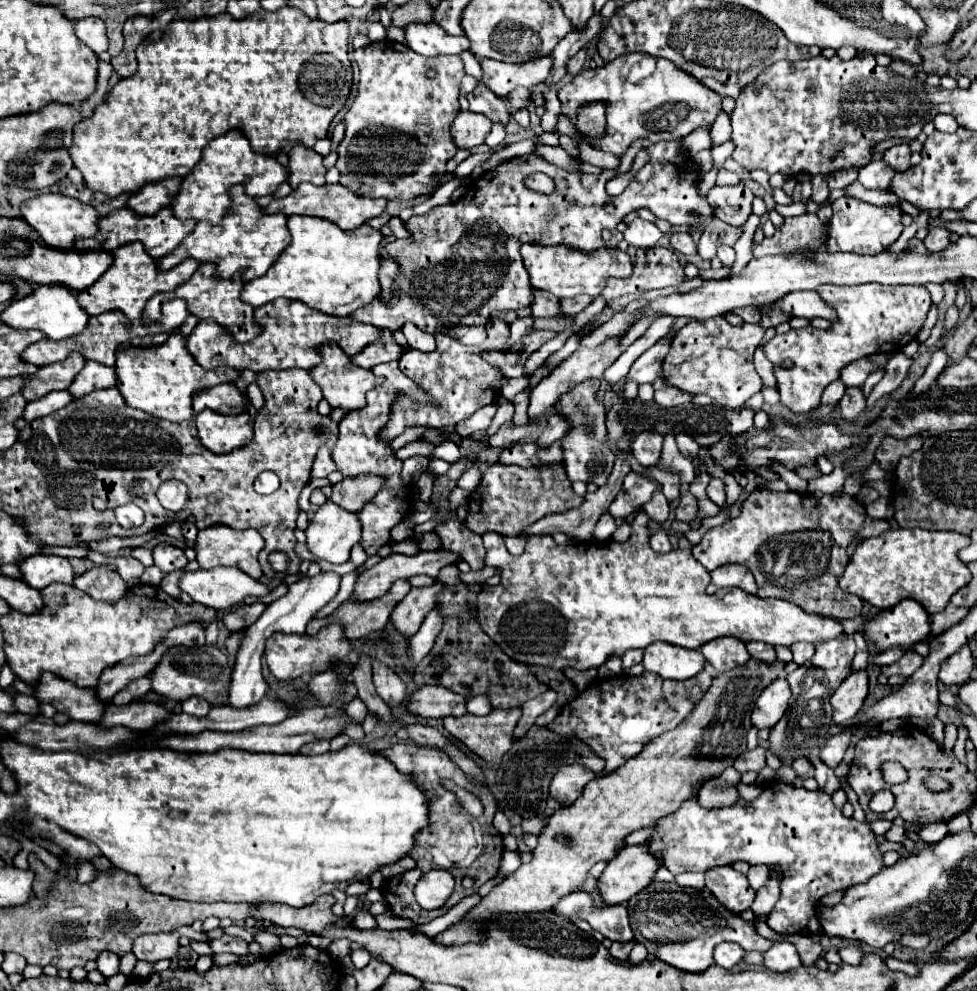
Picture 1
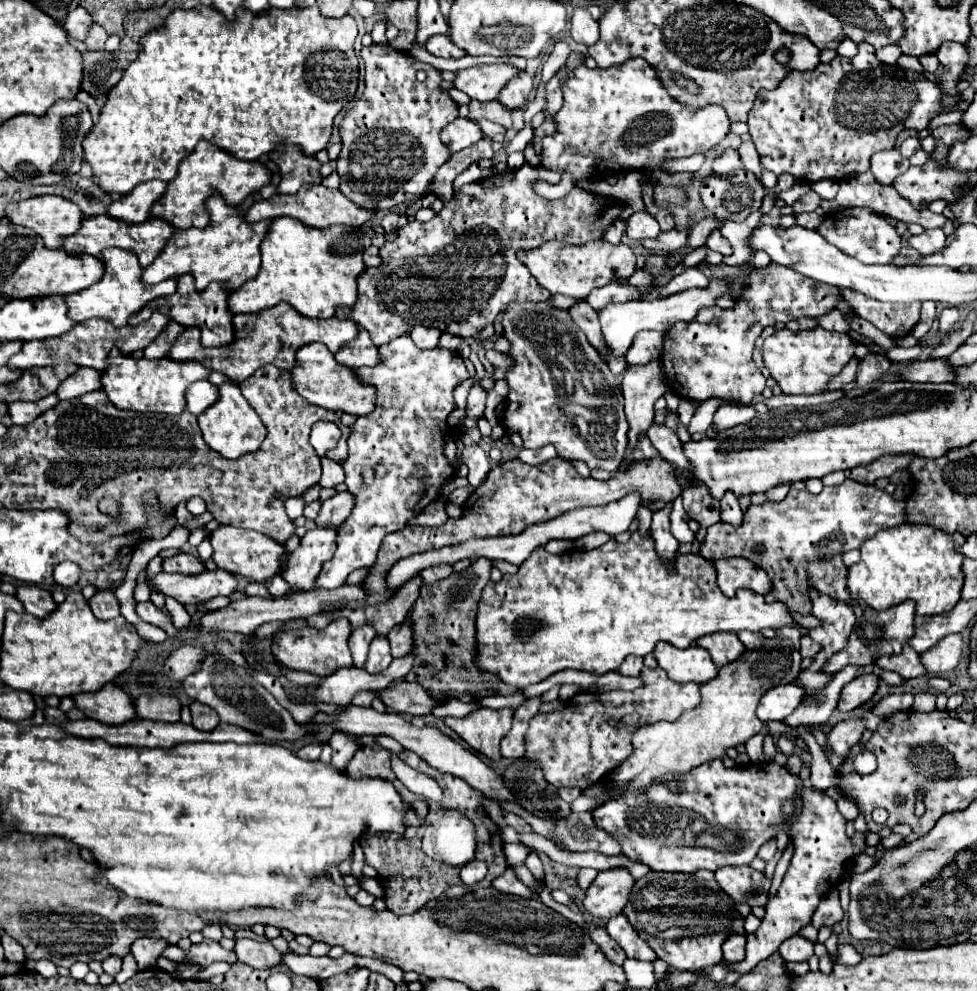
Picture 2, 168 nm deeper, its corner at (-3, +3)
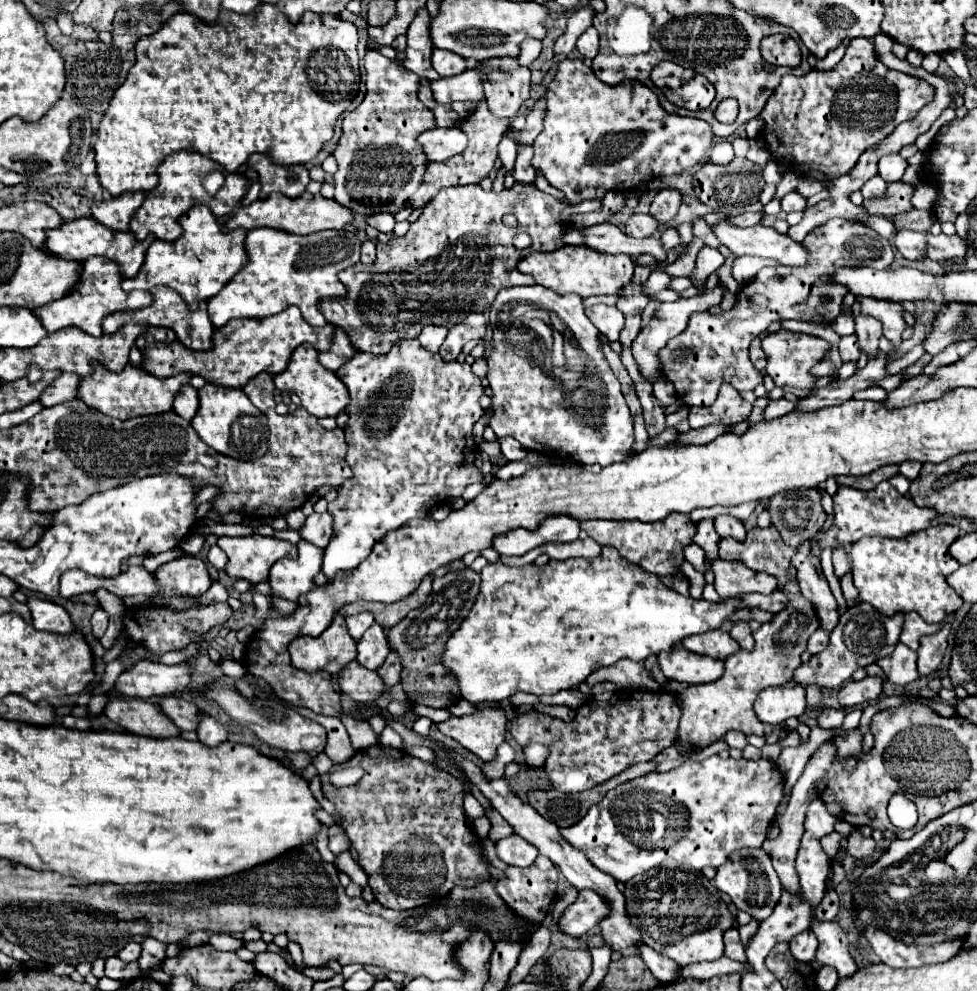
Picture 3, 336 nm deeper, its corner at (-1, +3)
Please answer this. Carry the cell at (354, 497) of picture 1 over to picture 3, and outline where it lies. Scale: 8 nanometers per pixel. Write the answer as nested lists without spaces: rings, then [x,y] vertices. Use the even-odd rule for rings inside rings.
[[[329,511],[325,513],[311,513],[301,527],[301,537],[307,541],[313,541],[317,547],[327,547],[331,535],[333,535],[333,515]]]

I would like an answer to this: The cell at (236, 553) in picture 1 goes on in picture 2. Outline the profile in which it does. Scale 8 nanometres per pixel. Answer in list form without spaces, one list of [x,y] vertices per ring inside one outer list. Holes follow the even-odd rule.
[[[221,525],[219,529],[215,529],[209,537],[215,553],[213,553],[213,561],[217,563],[219,569],[265,583],[267,579],[275,577],[281,569],[281,557],[287,555],[285,547],[279,545],[277,541],[273,541],[271,537],[263,535],[263,533],[255,533],[255,531],[247,531],[247,529],[239,529],[239,527],[231,527],[231,525]]]

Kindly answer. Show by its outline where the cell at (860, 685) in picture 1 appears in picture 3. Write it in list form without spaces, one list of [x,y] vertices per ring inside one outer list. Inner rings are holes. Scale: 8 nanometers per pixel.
[[[865,677],[861,681],[849,681],[839,689],[839,703],[841,707],[853,707],[881,695],[883,681],[879,677]]]

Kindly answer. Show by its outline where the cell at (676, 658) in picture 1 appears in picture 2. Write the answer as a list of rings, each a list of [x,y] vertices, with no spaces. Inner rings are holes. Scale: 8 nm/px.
[[[659,643],[653,651],[657,663],[661,669],[667,671],[667,675],[677,683],[707,683],[717,675],[717,667],[711,661],[709,653],[705,649],[699,649],[697,645],[691,645],[687,649],[677,649],[667,643]]]

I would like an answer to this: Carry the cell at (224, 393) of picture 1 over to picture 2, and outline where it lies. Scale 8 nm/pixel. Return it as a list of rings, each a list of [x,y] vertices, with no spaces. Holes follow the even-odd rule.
[[[195,381],[195,385],[191,385],[191,389],[187,389],[187,393],[185,393],[187,411],[193,415],[199,415],[199,413],[203,413],[203,409],[211,407],[217,397],[219,397],[219,393],[217,393],[215,385],[211,385],[209,381]]]

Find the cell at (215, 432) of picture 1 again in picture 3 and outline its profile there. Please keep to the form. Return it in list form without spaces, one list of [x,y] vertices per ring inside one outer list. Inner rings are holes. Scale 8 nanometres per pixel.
[[[207,383],[203,389],[199,389],[199,411],[191,419],[191,425],[209,447],[233,459],[257,459],[267,449],[267,417],[241,389],[225,389],[221,385]]]

